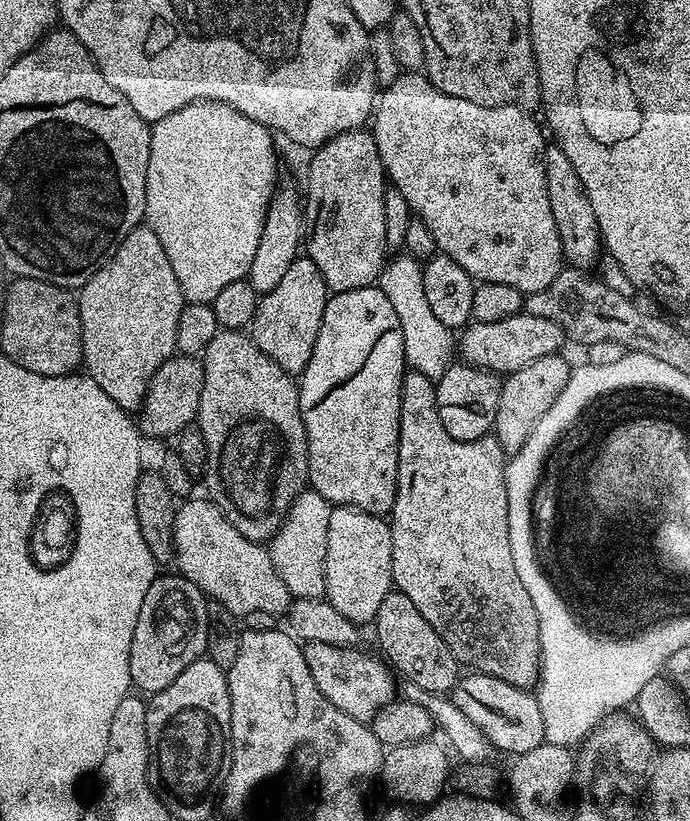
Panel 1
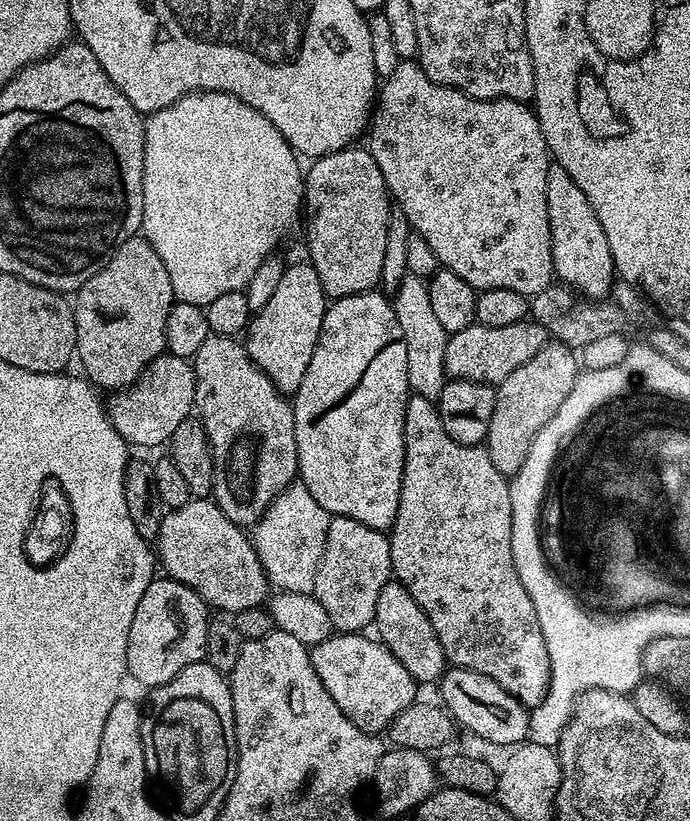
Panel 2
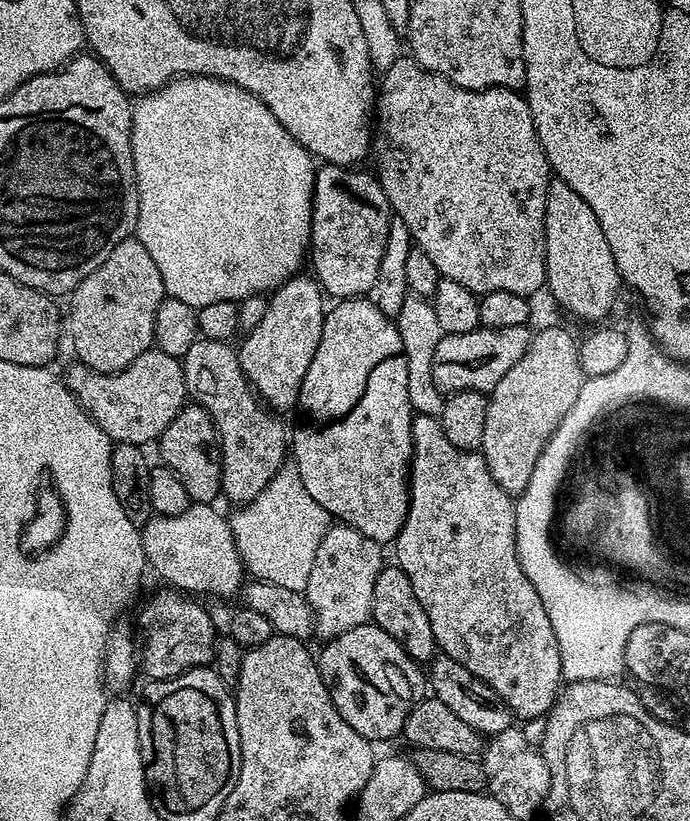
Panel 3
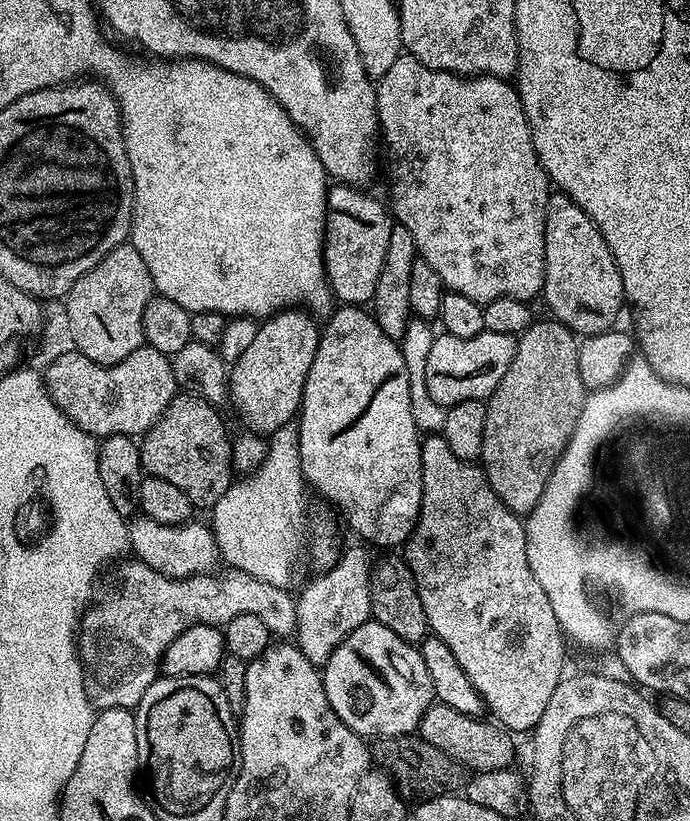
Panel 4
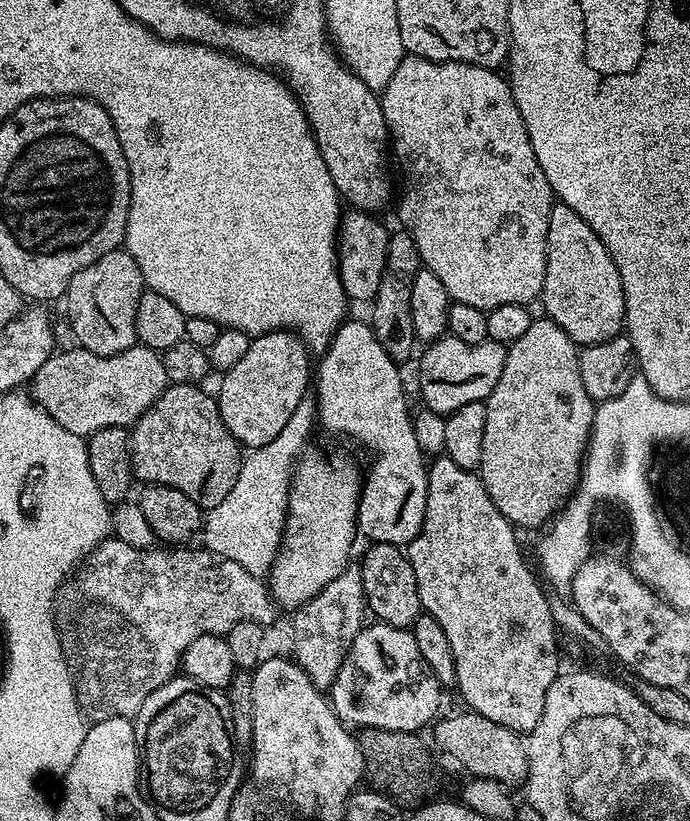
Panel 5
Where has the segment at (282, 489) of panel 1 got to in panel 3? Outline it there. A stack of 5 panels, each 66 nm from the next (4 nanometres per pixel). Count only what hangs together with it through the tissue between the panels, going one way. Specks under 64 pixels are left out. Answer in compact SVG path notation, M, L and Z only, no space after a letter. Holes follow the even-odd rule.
M197 338L182 357L188 396L207 410L214 422L223 460L221 493L243 506L253 500L272 480L290 452L290 436L283 419L258 399L240 365L237 349L231 343Z

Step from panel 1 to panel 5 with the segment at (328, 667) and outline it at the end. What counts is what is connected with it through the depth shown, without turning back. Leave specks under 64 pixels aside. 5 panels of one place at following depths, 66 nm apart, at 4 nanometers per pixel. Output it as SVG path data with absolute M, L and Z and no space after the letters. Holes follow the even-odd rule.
M372 622L360 629L349 647L331 686L330 699L338 718L349 726L419 733L437 719L440 692L442 686L426 666L411 630Z

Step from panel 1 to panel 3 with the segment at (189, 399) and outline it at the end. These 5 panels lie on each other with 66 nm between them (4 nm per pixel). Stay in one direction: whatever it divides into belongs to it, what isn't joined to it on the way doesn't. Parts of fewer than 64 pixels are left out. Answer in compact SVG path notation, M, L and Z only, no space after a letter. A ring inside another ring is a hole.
M153 346L148 348L129 368L124 368L120 372L95 372L93 368L88 368L82 363L73 363L73 368L66 375L68 389L76 396L76 401L80 407L88 413L88 416L98 426L102 426L104 433L116 444L139 444L148 446L148 443L159 441L160 436L174 422L174 418L185 407L188 391L184 381L184 366L177 357L160 351Z

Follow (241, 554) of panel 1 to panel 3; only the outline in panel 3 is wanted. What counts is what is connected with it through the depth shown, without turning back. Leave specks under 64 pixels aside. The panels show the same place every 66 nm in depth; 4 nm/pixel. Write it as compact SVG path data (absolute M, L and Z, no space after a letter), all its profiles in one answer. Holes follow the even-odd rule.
M193 503L182 514L172 516L153 516L141 527L143 538L143 552L147 565L173 589L188 594L214 594L216 596L230 596L241 589L245 571L238 554L237 544L234 542L233 532L229 528L228 520L223 517L213 505Z

